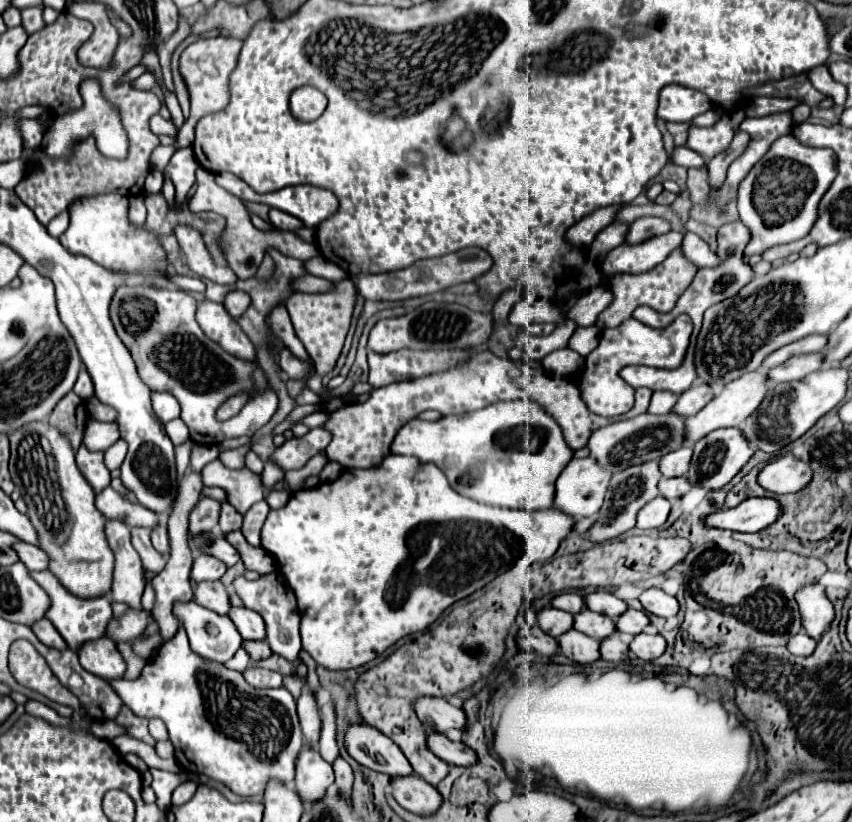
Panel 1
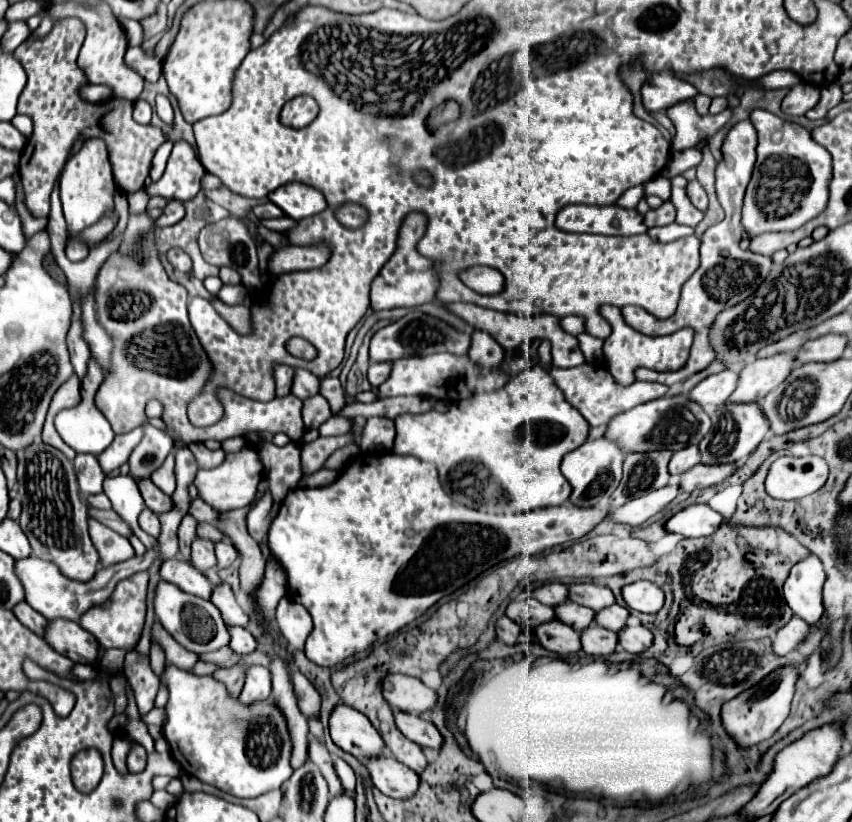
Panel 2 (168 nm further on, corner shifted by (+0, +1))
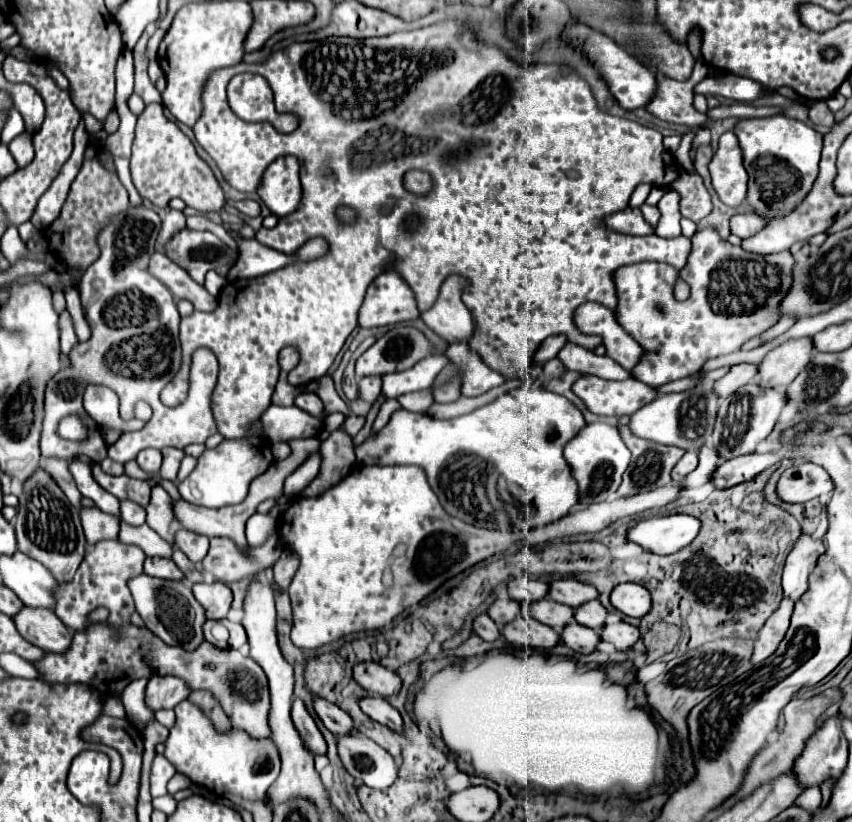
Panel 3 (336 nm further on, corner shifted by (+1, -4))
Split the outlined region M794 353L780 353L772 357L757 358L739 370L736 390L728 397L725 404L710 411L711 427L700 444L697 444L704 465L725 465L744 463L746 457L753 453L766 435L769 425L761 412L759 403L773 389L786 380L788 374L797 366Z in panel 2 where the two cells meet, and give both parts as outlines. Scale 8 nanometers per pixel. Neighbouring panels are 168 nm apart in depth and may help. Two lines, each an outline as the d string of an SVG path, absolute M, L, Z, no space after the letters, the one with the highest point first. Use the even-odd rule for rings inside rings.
M780 353L772 357L757 358L739 370L736 390L725 404L759 404L773 389L786 380L797 366L794 353Z
M723 404L710 411L711 427L700 444L697 444L704 465L725 465L744 463L746 457L753 453L766 435L769 425L761 412L759 404L733 405Z

